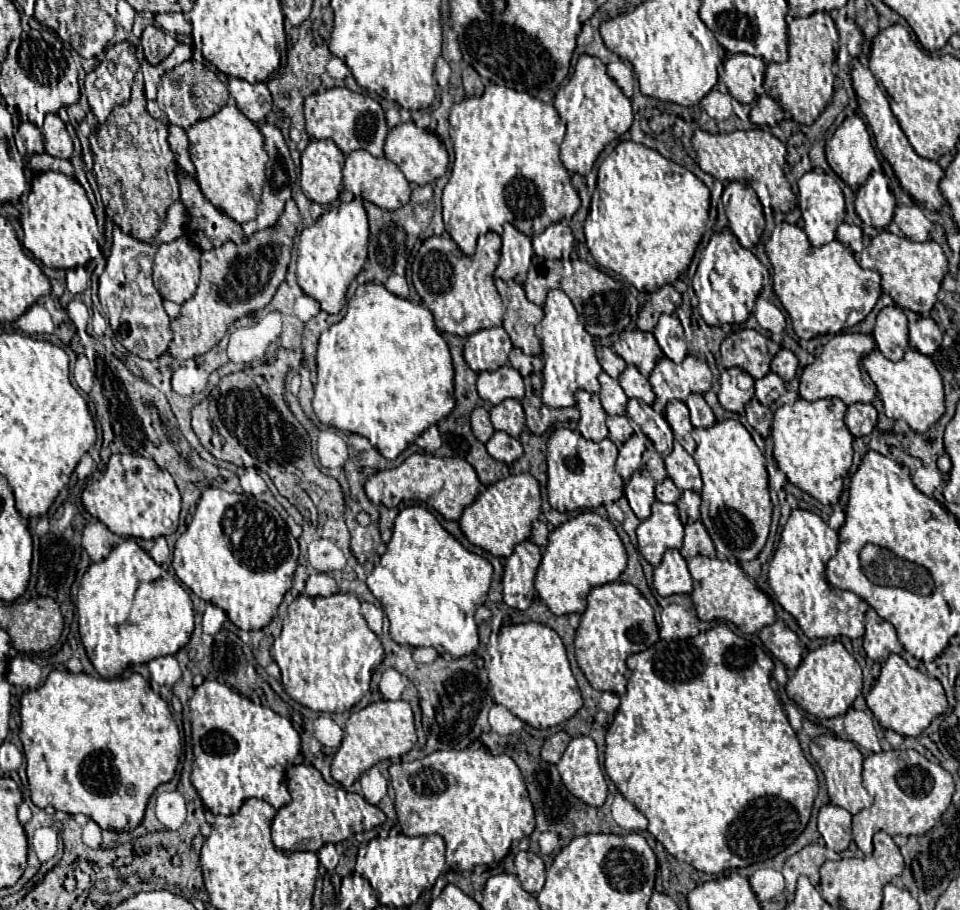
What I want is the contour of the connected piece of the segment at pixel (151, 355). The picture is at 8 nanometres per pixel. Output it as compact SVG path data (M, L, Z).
M175 201L175 205L167 209L165 223L159 230L155 243L141 243L135 237L125 235L121 229L115 229L111 255L107 259L103 275L99 277L99 299L103 305L103 315L107 317L121 345L133 355L139 355L143 359L157 359L167 351L167 345L171 341L169 315L165 313L161 295L157 293L151 279L151 267L157 245L181 237L185 221L187 221L187 207L181 201Z

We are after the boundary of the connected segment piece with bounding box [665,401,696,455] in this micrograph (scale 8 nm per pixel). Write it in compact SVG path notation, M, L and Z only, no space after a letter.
M669 401L667 409L665 409L665 419L669 421L669 425L675 433L674 439L692 455L695 452L696 443L693 443L694 439L691 437L693 425L690 421L687 405L683 401Z

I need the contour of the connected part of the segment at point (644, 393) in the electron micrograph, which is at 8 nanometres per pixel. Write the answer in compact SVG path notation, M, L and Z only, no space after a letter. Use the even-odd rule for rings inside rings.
M629 365L629 367L621 373L619 383L621 383L621 387L623 387L623 391L625 391L625 395L627 395L629 399L639 399L639 401L645 401L647 405L651 405L651 403L655 401L655 393L653 393L653 389L651 389L651 385L649 385L648 378L643 377L643 375L637 371L637 367Z

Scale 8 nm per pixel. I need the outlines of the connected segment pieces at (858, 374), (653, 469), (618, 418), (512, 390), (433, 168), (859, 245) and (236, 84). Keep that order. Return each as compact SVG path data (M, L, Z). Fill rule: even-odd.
M839 333L839 335L835 335L823 347L821 355L811 365L807 365L803 369L799 395L805 401L839 397L845 405L871 403L877 395L877 389L875 389L875 383L869 379L869 375L865 375L865 371L861 367L861 357L869 355L869 351L873 351L873 347L875 347L875 341L871 335L863 335L863 333Z
M657 453L647 461L647 469L649 469L649 473L653 475L653 479L655 479L657 483L667 477L667 471L665 471L665 465L663 465L663 457L657 455Z
M609 415L607 417L607 427L609 427L609 439L615 445L621 445L633 435L633 425L631 419L625 415Z
M503 365L497 371L483 371L477 379L477 391L479 397L491 405L497 405L509 397L521 399L525 393L523 377L511 365Z
M413 121L401 123L389 131L387 141L385 141L385 159L395 163L399 167L399 171L405 175L405 179L411 183L417 183L417 185L427 185L427 183L433 183L435 179L443 177L447 171L447 165L449 165L447 149L439 141L439 137L425 129L419 129Z
M841 223L837 229L837 241L841 241L847 249L851 249L855 255L859 255L863 249L863 231L857 225Z
M231 79L229 93L239 111L253 123L263 121L271 111L271 93L267 89L267 83L249 83L243 79Z

